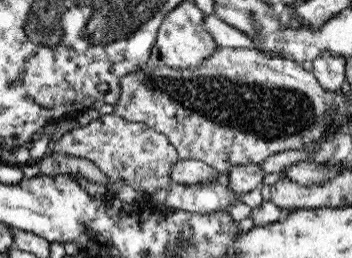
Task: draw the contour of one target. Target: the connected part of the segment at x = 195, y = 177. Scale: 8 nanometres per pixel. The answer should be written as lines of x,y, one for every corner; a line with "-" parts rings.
178,160
170,170
172,184
194,185
219,180
220,183
226,181
225,172
218,172
210,165
200,160

